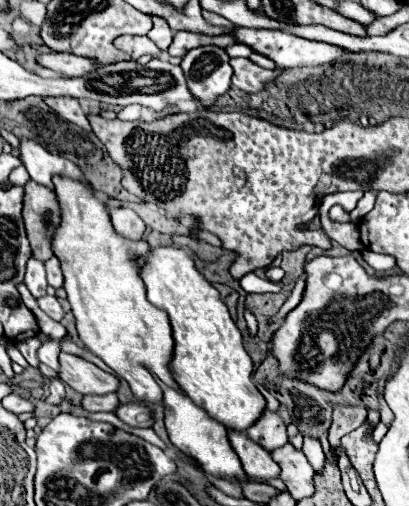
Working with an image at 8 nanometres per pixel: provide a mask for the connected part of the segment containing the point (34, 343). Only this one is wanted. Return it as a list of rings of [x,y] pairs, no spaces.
[[[34,336],[34,338],[28,338],[28,340],[24,340],[24,342],[18,342],[16,346],[18,346],[18,350],[22,352],[22,356],[28,360],[28,364],[32,366],[32,368],[38,368],[38,356],[36,356],[36,350],[40,348],[40,344],[42,344],[42,340],[38,338],[38,336]]]

